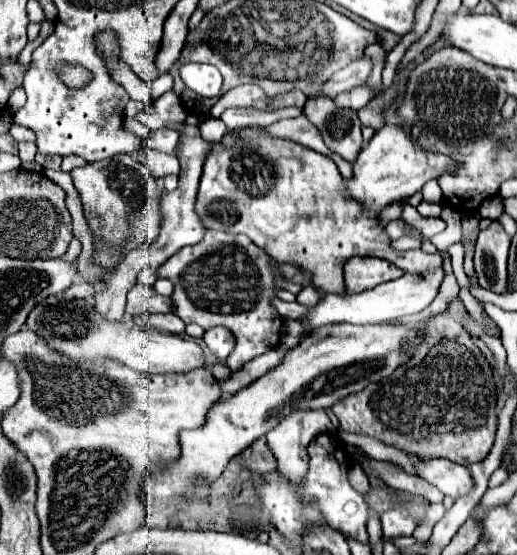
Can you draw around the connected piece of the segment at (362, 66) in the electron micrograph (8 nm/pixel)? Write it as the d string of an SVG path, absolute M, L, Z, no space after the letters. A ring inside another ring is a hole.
M362 57L360 61L354 61L348 67L340 69L338 73L334 73L334 77L326 83L322 95L332 99L342 91L348 91L348 89L352 89L356 85L364 85L368 75L370 75L370 71L372 71L372 61L368 57Z

